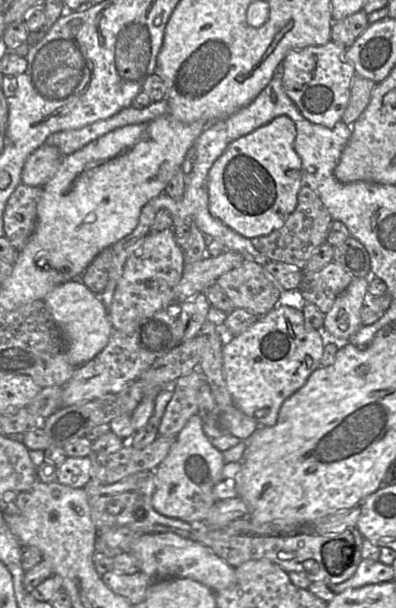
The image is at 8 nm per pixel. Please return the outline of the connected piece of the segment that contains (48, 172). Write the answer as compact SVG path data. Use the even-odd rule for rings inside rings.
M41 145L26 160L21 175L22 183L43 187L56 174L63 157L57 147Z

